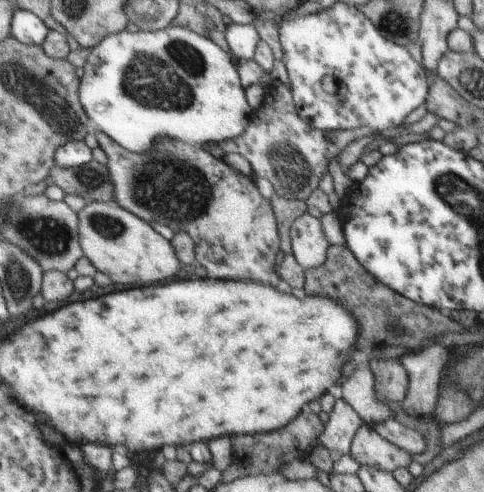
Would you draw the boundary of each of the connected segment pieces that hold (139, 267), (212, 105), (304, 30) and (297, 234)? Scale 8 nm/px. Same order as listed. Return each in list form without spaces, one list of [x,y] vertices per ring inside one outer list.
[[[116,201],[87,203],[79,211],[79,243],[83,254],[99,270],[120,286],[145,287],[180,278],[180,263],[171,241],[152,225],[122,208]]]
[[[169,24],[162,29],[150,30],[146,26],[138,32],[120,31],[116,34],[104,37],[96,48],[91,48],[91,52],[87,57],[87,61],[83,66],[84,74],[79,79],[79,101],[83,104],[85,116],[94,130],[102,131],[108,135],[114,142],[120,144],[128,152],[136,154],[146,154],[152,150],[156,138],[172,138],[172,140],[180,140],[180,142],[188,142],[191,145],[204,146],[208,142],[219,142],[230,140],[240,136],[248,123],[250,122],[253,110],[250,109],[246,101],[245,88],[241,83],[237,64],[230,52],[226,52],[220,48],[213,40],[204,35],[198,34],[188,27],[177,27]]]
[[[336,1],[329,8],[315,14],[280,18],[277,24],[283,48],[281,60],[288,72],[297,113],[314,129],[344,132],[345,129],[364,126],[380,132],[404,124],[406,116],[428,98],[430,76],[423,66],[412,59],[406,47],[382,36],[372,21],[356,6]]]
[[[308,212],[299,216],[292,223],[290,238],[291,253],[305,271],[325,263],[329,244],[319,219]]]

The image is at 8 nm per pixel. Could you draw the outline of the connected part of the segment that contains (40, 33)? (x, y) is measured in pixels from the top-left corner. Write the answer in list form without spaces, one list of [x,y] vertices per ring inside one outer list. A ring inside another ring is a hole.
[[[18,9],[11,18],[10,36],[22,44],[41,46],[49,28],[33,12]]]

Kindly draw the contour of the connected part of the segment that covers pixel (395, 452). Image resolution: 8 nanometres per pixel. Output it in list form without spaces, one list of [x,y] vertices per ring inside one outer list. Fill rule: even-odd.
[[[364,422],[352,439],[350,454],[361,465],[375,466],[391,473],[399,468],[407,468],[413,461],[413,454],[385,440],[373,426]]]

